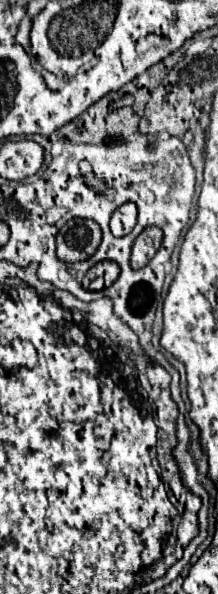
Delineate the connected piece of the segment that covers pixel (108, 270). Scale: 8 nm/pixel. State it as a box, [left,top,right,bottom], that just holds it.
[82,260,120,290]

